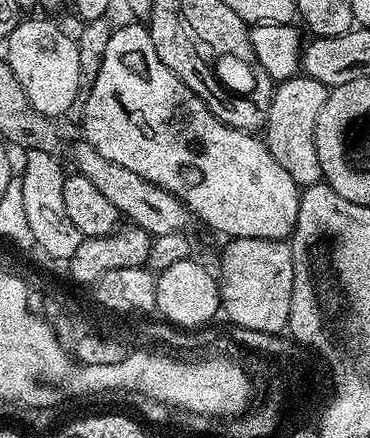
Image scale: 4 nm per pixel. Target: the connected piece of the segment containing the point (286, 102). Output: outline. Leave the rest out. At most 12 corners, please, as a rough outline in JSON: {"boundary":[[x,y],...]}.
{"boundary":[[287,78],[266,106],[266,141],[297,187],[321,181],[316,125],[329,87]]}

